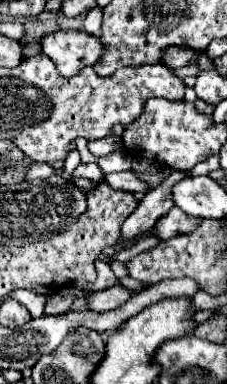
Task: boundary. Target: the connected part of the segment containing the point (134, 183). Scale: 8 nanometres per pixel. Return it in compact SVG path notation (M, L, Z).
M117 172L117 174L105 174L105 180L115 186L115 190L127 190L127 192L137 192L145 194L149 190L149 184L143 182L141 178L135 176L135 172Z

